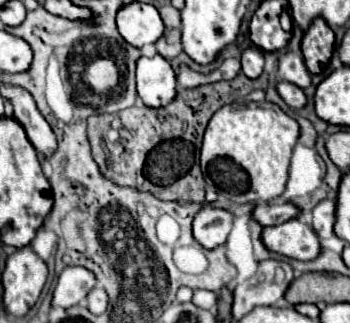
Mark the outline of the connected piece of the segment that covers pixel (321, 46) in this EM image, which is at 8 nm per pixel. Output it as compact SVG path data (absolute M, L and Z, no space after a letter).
M316 18L302 38L302 54L308 70L312 74L320 74L332 58L334 50L334 32L324 22L324 18Z

